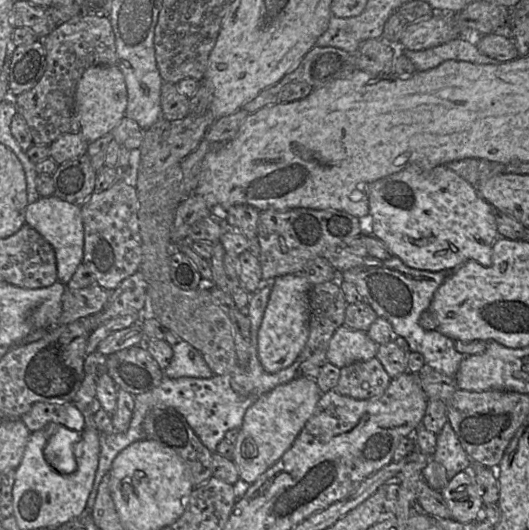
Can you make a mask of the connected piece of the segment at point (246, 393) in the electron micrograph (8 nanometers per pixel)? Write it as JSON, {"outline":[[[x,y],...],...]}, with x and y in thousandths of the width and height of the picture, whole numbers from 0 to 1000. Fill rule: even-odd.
{"outline":[[[499,532],[493,542],[480,553],[474,555],[474,560],[473,560],[473,568],[471,568],[471,574],[469,574],[469,581],[467,585],[463,585],[467,596],[471,598],[471,604],[473,604],[473,657],[471,657],[471,681],[469,681],[469,687],[465,691],[454,691],[450,689],[450,681],[448,681],[448,689],[444,691],[444,696],[427,706],[427,708],[403,708],[399,713],[369,713],[369,711],[340,711],[340,713],[333,713],[333,715],[325,715],[325,713],[319,713],[316,709],[310,709],[304,723],[293,730],[289,736],[285,738],[280,738],[280,740],[274,740],[274,742],[265,742],[265,743],[259,743],[259,745],[253,745],[253,774],[251,774],[251,783],[250,783],[250,791],[248,791],[248,796],[246,796],[246,802],[244,802],[244,808],[238,815],[234,817],[221,817],[221,815],[214,815],[210,819],[189,819],[189,857],[187,857],[187,875],[185,875],[185,885],[183,885],[183,891],[181,891],[181,900],[180,900],[180,906],[178,906],[178,913],[176,913],[176,919],[174,919],[174,925],[172,925],[172,930],[166,938],[166,945],[164,945],[164,951],[163,951],[163,958],[170,964],[174,964],[176,960],[176,955],[180,951],[180,943],[181,943],[181,936],[183,936],[183,930],[185,930],[185,921],[187,921],[187,915],[195,904],[195,900],[208,889],[210,881],[212,881],[212,874],[216,870],[216,866],[219,864],[219,860],[231,851],[234,849],[238,843],[242,843],[244,840],[251,838],[253,834],[257,832],[263,832],[263,830],[268,830],[268,828],[274,828],[276,826],[276,821],[274,821],[274,815],[272,815],[272,809],[270,809],[270,794],[278,783],[278,779],[289,772],[291,768],[295,766],[318,766],[318,768],[325,768],[329,770],[331,774],[335,774],[340,781],[344,781],[348,785],[348,789],[352,791],[353,798],[359,802],[359,806],[365,809],[365,813],[369,815],[369,819],[372,821],[372,825],[378,828],[378,832],[382,834],[382,838],[399,853],[399,857],[405,857],[408,855],[408,847],[410,847],[410,840],[414,838],[414,834],[422,828],[425,828],[425,819],[429,813],[433,813],[435,809],[442,809],[442,808],[448,808],[448,809],[454,809],[457,798],[459,798],[459,789],[461,789],[461,783],[463,783],[463,777],[465,774],[478,762],[482,760],[497,743],[512,738],[514,734],[518,734],[522,728],[526,726],[533,726],[533,725],[541,725],[544,721],[548,721],[550,717],[554,717],[558,713],[558,706],[560,706],[560,698],[563,696],[565,689],[573,683],[573,675],[569,672],[565,672],[556,685],[552,685],[546,692],[524,702],[524,704],[507,704],[503,702],[491,681],[490,681],[490,675],[488,675],[488,658],[486,658],[486,651],[488,651],[488,623],[491,619],[491,613],[495,609],[495,604],[497,604],[497,596],[499,596],[499,589],[501,589],[501,583],[505,579],[505,574],[507,574],[507,566],[509,566],[509,558],[510,558],[510,553],[512,553],[512,532]]]}

